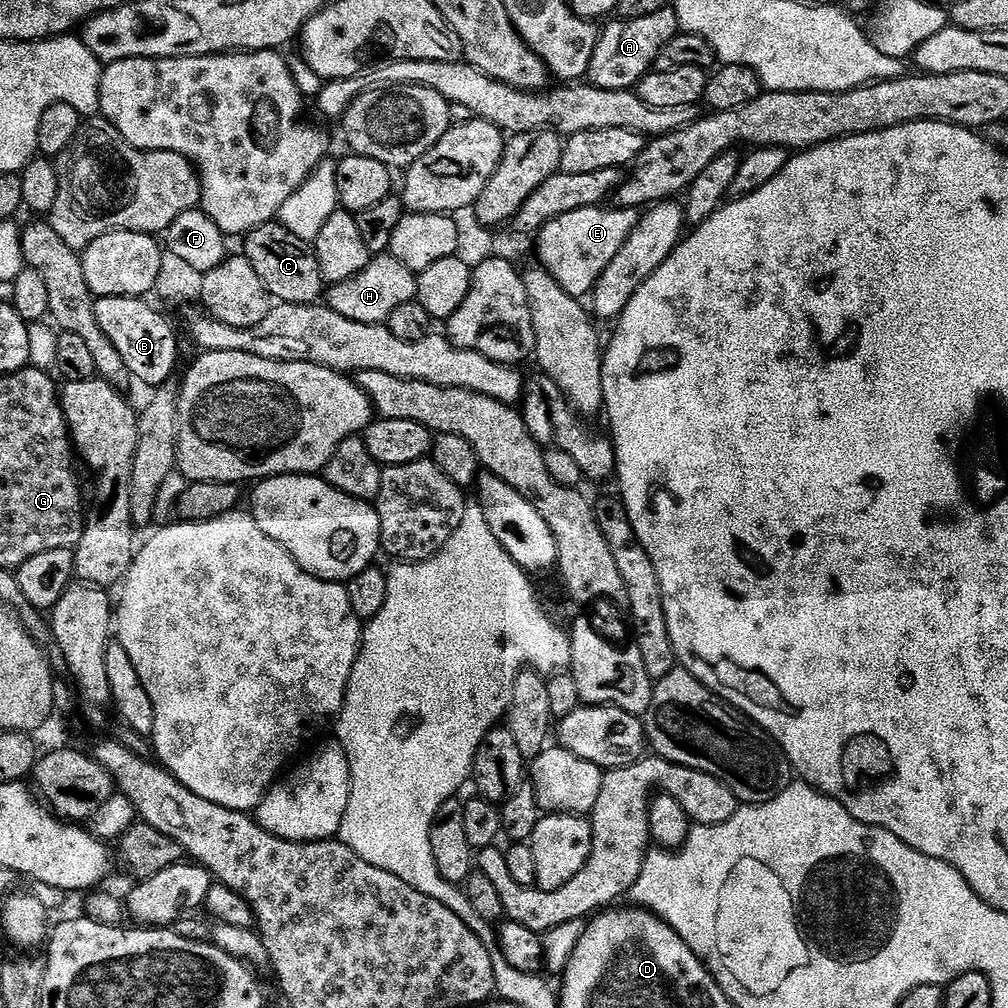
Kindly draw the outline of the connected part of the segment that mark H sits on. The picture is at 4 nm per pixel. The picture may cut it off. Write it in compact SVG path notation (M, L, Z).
M376 254L360 273L331 285L326 292L326 304L342 314L342 318L350 318L350 322L384 324L396 307L416 299L416 278L417 273L402 266L398 258L390 254Z

